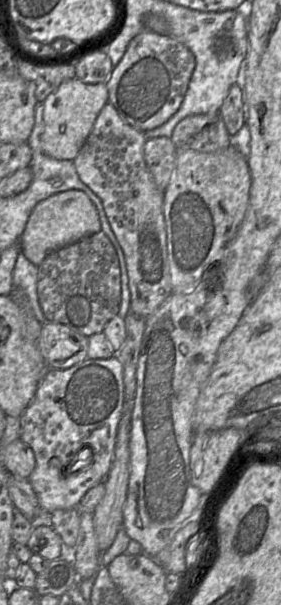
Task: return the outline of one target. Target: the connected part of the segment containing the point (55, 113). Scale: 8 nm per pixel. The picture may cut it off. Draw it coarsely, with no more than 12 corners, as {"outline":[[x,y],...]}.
{"outline":[[63,81],[44,101],[43,152],[73,161],[106,83]]}

